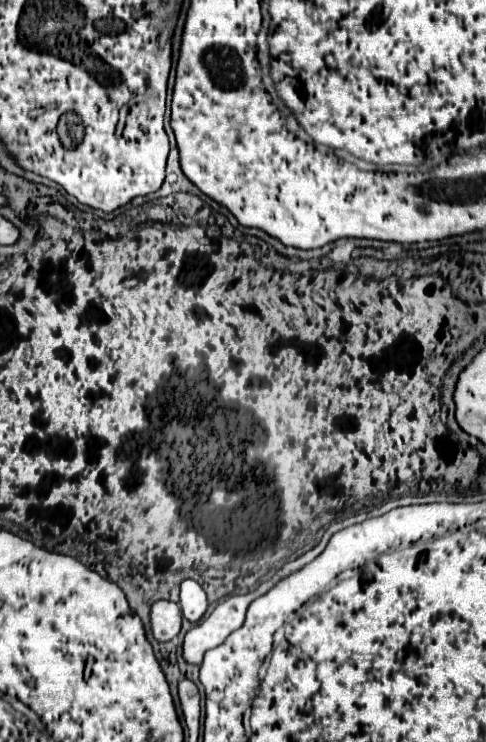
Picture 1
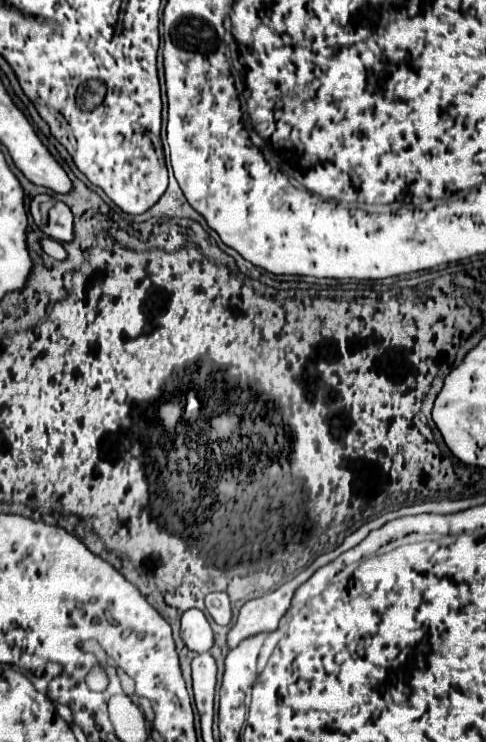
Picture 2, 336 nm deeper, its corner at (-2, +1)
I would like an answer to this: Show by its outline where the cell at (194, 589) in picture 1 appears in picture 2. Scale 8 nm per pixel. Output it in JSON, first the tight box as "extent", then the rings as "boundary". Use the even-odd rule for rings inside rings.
{"extent":[206,593,232,625],"boundary":[[[208,593],[206,599],[206,611],[218,625],[228,625],[232,617],[232,603],[226,593]]]}

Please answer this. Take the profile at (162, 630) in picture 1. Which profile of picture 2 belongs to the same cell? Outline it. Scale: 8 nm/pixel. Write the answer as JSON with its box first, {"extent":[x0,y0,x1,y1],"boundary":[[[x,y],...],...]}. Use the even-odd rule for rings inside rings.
{"extent":[180,609,214,653],"boundary":[[[188,609],[188,611],[182,613],[180,637],[186,643],[186,647],[190,651],[196,651],[196,653],[208,651],[212,647],[212,643],[214,643],[210,623],[204,617],[204,613],[198,611],[198,609]]]}

